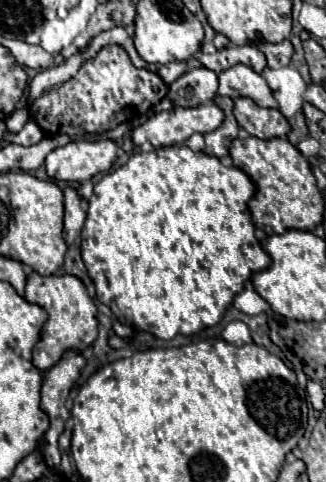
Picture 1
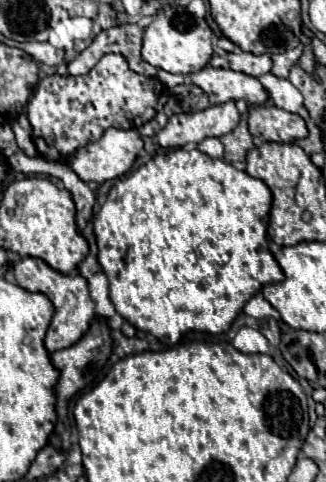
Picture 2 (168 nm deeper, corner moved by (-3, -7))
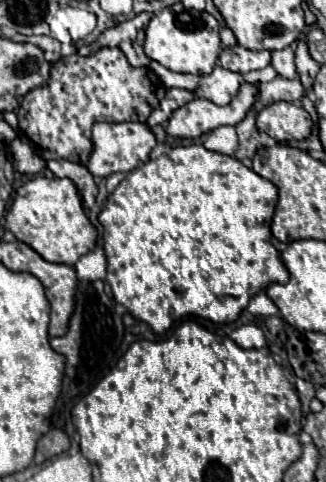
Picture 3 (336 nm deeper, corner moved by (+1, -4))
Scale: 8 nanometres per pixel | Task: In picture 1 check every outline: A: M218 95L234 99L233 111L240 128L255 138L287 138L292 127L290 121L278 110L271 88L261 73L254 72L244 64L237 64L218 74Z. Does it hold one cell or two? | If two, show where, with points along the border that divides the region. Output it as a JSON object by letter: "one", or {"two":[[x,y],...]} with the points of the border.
{"A":{"two":[[234,99],[238,96],[250,97],[263,107],[277,109]]}}

